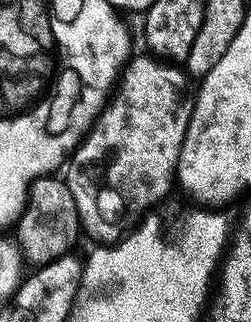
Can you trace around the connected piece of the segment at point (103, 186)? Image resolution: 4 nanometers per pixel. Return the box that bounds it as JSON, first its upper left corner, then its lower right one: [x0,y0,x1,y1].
[63,54,193,246]

